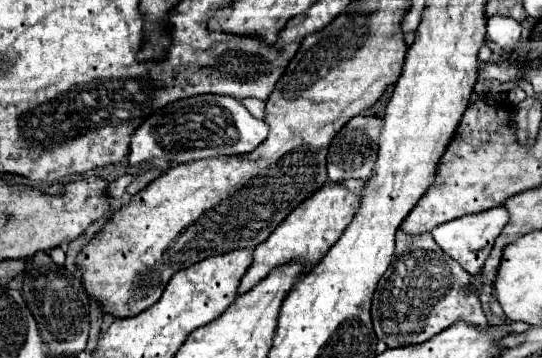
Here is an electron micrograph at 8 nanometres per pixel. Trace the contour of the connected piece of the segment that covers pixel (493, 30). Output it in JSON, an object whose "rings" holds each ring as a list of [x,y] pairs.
{"rings":[[[493,16],[487,22],[487,36],[501,48],[513,48],[519,44],[519,34],[521,34],[521,24],[515,22],[513,18],[503,18],[503,16]]]}

